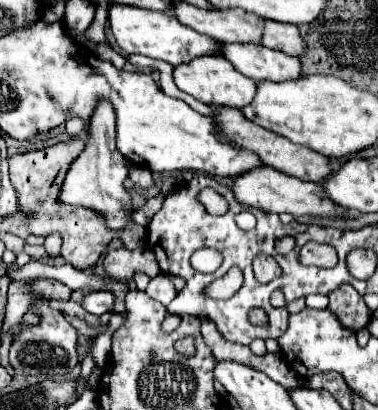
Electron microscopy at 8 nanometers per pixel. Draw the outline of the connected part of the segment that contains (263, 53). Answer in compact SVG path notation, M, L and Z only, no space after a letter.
M226 43L222 55L250 79L262 81L288 81L300 75L298 57L282 55L280 51L268 49L256 43Z

